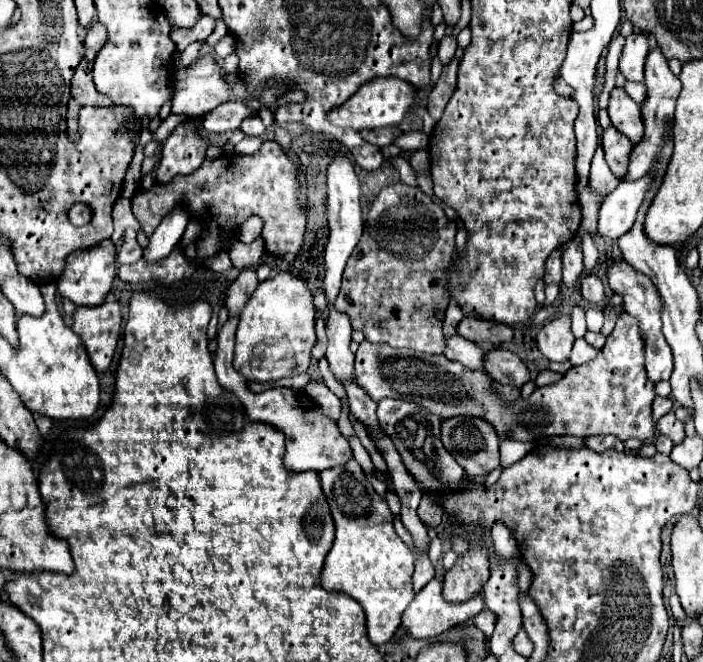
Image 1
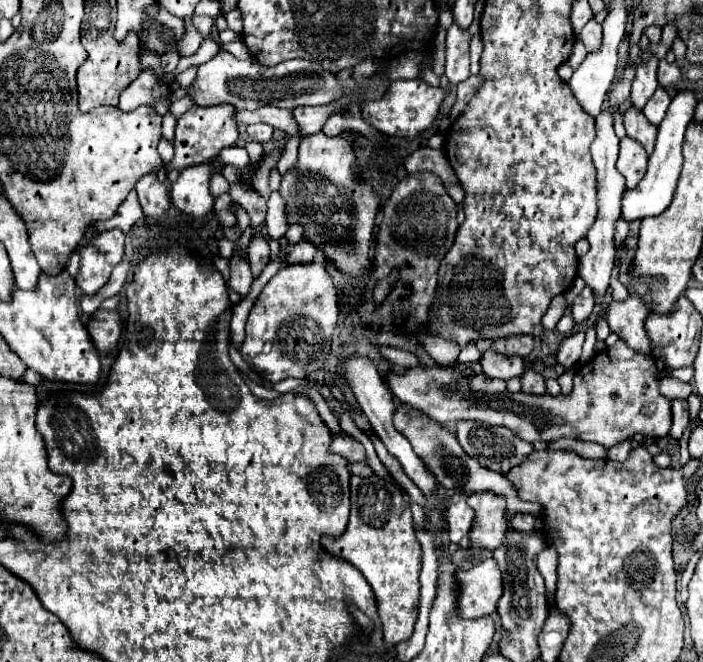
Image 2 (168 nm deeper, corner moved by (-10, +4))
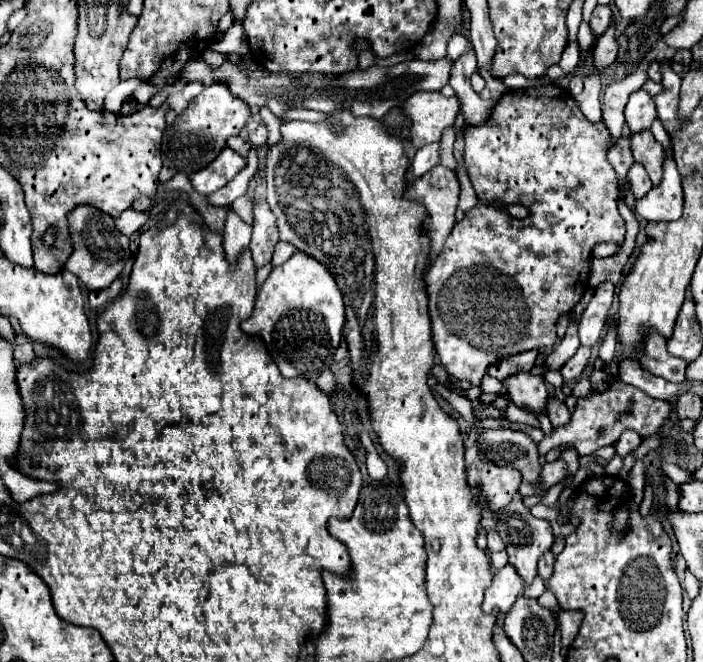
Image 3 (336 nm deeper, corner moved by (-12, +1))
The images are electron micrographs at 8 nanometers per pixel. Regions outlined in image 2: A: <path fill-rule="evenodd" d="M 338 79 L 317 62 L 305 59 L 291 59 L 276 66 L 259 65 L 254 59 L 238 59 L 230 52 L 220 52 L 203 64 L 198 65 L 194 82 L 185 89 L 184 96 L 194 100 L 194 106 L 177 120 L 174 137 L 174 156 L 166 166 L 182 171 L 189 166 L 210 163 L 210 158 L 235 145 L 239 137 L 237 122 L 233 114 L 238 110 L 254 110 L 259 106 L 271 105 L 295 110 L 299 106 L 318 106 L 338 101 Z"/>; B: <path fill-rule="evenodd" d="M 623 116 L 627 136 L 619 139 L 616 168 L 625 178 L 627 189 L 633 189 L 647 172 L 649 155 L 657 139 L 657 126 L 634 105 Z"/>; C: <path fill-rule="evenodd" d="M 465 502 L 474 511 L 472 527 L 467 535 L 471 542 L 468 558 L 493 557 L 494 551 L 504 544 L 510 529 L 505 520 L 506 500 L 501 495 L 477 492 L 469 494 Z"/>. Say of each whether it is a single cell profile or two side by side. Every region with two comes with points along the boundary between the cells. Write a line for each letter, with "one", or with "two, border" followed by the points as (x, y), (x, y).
A: two, border (194, 105), (209, 107), (224, 103), (230, 104), (236, 110)
B: two, border (627, 136), (633, 137), (649, 154)
C: one

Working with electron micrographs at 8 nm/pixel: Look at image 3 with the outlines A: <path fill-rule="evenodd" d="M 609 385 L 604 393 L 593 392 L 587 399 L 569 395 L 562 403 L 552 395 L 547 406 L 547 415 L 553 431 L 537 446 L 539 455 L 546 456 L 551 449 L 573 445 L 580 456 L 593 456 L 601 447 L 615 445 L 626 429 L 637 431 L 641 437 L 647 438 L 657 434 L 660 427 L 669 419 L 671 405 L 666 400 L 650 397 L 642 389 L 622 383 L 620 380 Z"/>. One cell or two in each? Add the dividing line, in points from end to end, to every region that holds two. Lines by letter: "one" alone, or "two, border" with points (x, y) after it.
A: two, border (565, 401), (570, 414), (569, 421), (553, 429)

